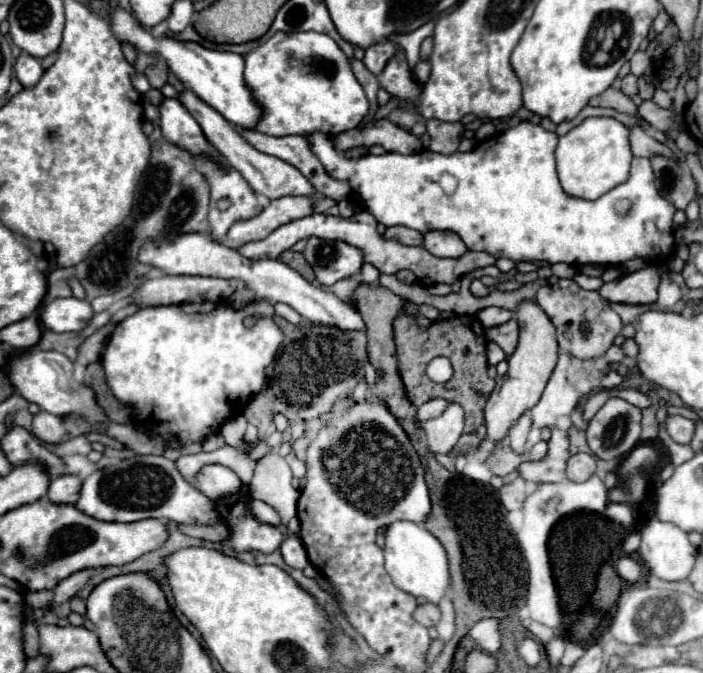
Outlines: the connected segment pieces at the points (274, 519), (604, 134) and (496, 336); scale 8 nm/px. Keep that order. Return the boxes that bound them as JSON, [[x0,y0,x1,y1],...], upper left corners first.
[[251,507,281,525],[555,117,633,201],[485,319,519,355]]

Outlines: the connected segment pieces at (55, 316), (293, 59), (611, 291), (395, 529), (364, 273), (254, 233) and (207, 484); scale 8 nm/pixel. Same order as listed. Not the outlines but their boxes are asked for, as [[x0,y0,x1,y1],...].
[[39,297,93,333],[245,33,369,135],[599,267,659,305],[385,521,451,603],[359,263,381,285],[223,197,313,249],[195,465,241,499]]

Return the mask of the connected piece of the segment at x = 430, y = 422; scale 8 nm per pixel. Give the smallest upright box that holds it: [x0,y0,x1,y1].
[423,403,463,453]

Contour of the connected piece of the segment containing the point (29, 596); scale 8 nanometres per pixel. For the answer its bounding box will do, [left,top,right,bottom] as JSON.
[25,591,53,607]

